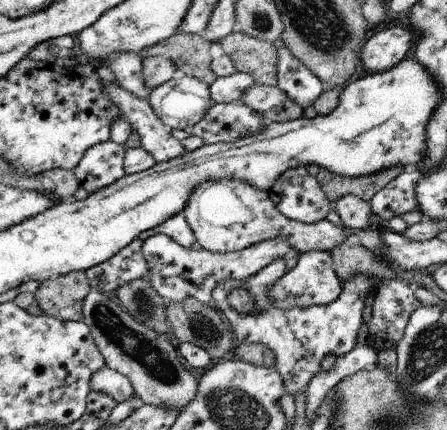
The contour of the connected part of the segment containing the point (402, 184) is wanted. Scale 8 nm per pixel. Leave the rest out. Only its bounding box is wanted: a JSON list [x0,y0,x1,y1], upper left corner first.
[370,168,426,225]

